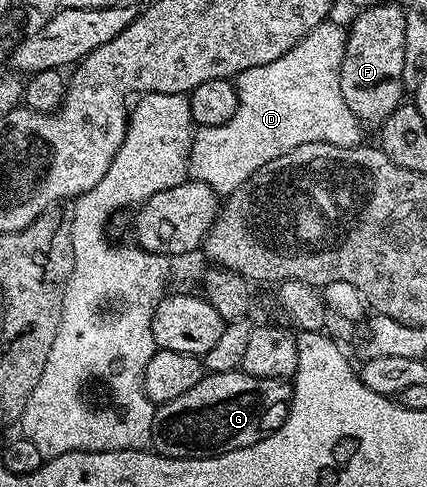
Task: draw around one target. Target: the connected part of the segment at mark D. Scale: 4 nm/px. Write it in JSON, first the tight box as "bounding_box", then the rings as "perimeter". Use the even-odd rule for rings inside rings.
{"bounding_box":[189,19,363,195],"perimeter":[[[327,19],[322,25],[312,29],[295,47],[291,47],[291,51],[287,51],[287,55],[279,55],[279,59],[275,59],[271,63],[263,63],[259,67],[251,67],[247,71],[237,74],[235,84],[239,107],[235,111],[235,115],[231,115],[231,119],[227,119],[227,123],[223,123],[219,127],[198,128],[194,132],[191,151],[189,152],[189,172],[192,180],[207,183],[207,187],[211,187],[219,195],[228,195],[234,193],[243,182],[249,180],[251,175],[255,175],[255,171],[259,171],[267,163],[271,163],[271,159],[275,159],[303,143],[335,143],[335,147],[351,147],[352,145],[362,144],[361,129],[363,130],[363,122],[351,111],[351,107],[347,107],[347,103],[343,99],[343,91],[339,87],[339,73],[345,54],[346,36],[347,29],[344,24],[342,26],[336,25],[333,19]]]}

